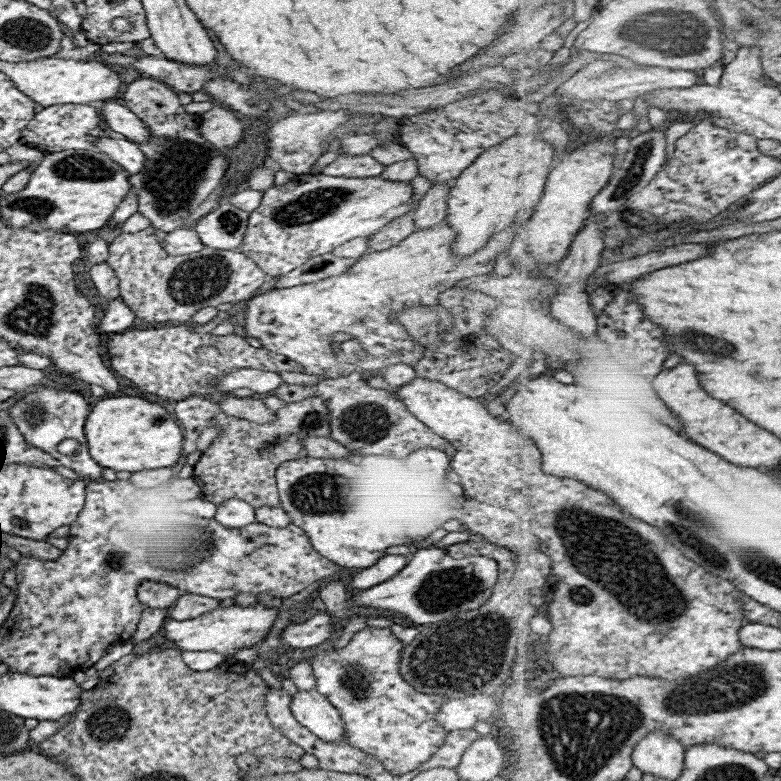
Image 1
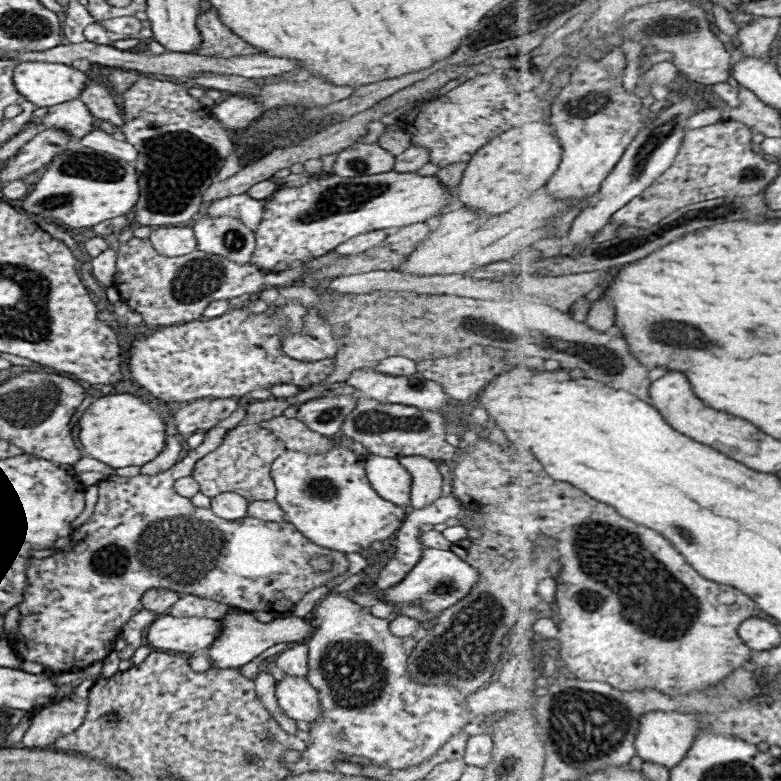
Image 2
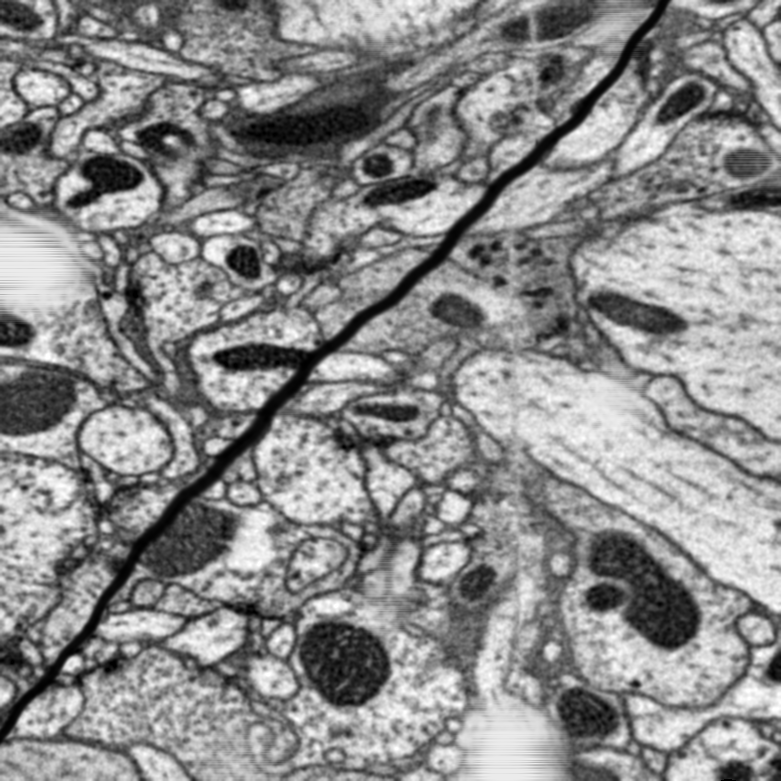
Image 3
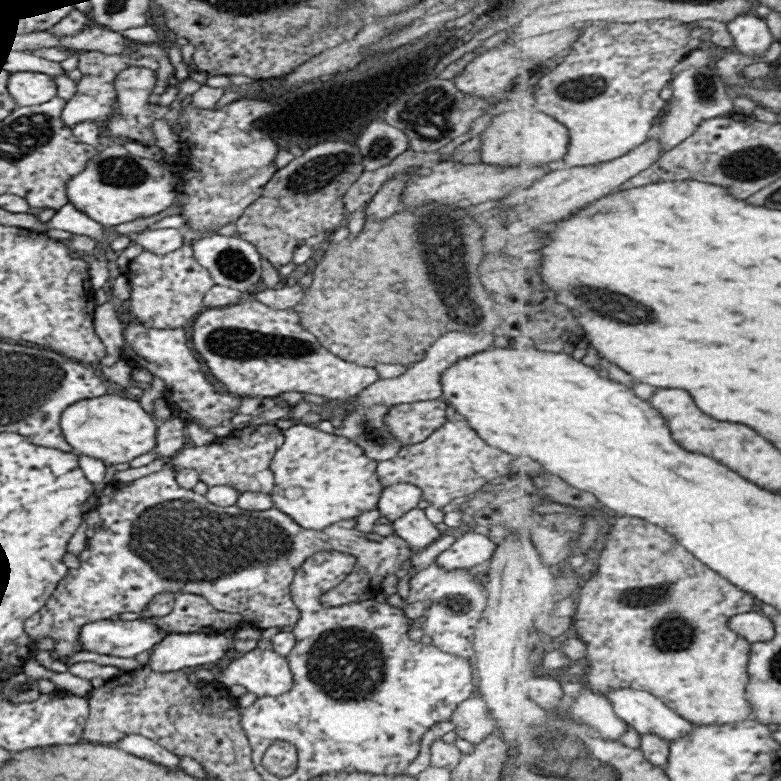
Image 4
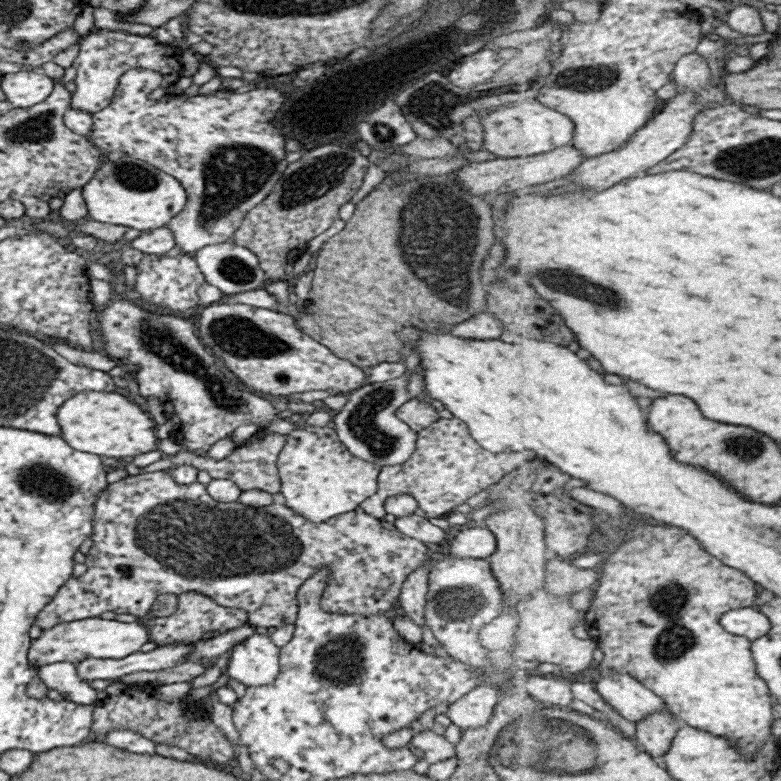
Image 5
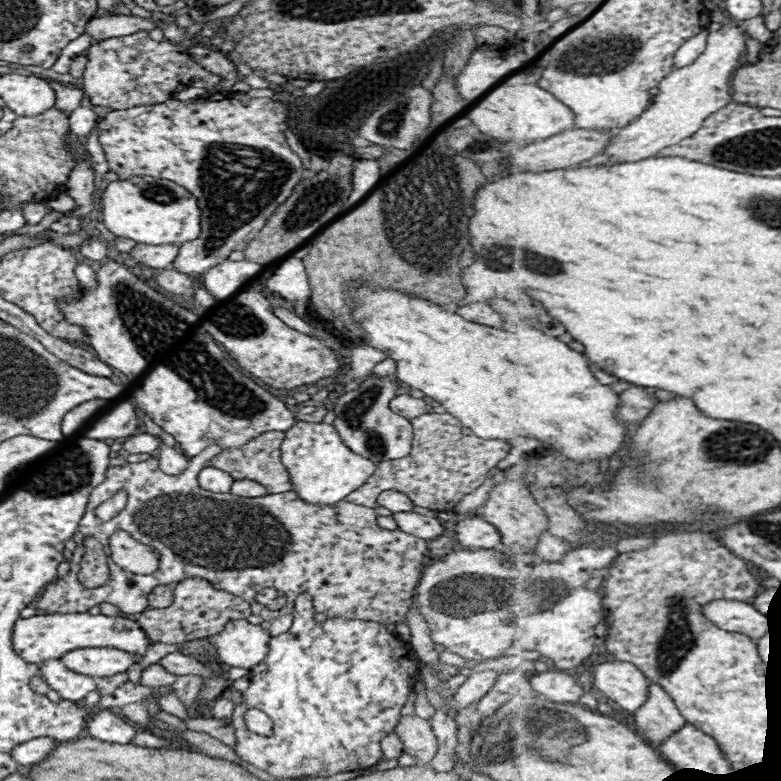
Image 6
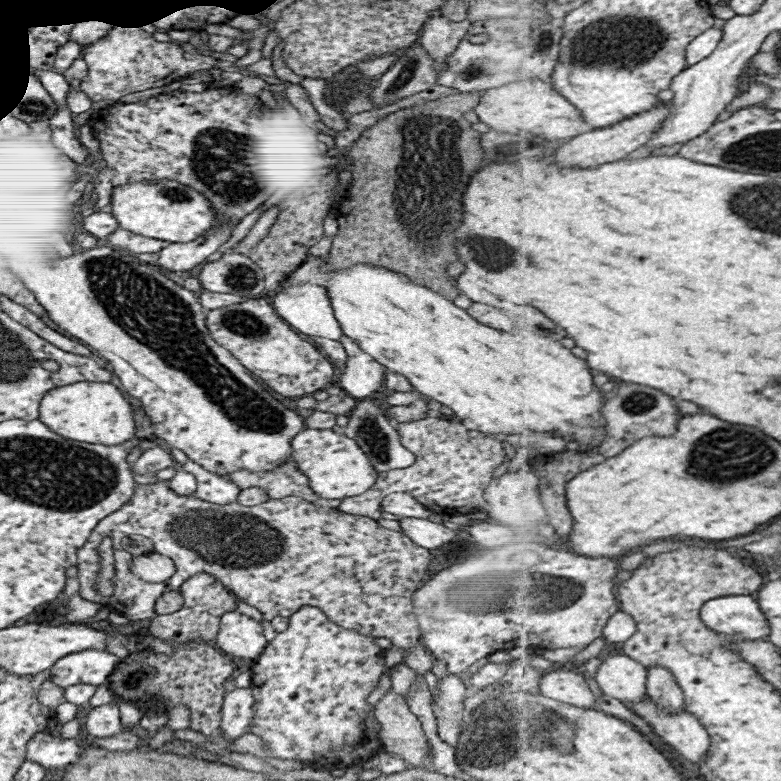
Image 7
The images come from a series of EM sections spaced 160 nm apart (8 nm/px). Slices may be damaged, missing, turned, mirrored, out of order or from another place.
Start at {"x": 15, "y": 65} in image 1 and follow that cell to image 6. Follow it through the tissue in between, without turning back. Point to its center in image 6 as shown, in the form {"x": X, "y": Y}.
{"x": 26, "y": 96}

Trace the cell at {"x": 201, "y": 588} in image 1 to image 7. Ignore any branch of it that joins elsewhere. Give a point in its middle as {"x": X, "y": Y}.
{"x": 287, "y": 554}

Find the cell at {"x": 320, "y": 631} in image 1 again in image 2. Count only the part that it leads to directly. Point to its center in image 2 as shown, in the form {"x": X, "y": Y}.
{"x": 242, "y": 638}

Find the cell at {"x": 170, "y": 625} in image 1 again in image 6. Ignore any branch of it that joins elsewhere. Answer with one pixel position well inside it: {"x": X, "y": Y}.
{"x": 45, "y": 636}

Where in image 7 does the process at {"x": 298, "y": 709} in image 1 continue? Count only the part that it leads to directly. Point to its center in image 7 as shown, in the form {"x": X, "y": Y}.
{"x": 239, "y": 636}

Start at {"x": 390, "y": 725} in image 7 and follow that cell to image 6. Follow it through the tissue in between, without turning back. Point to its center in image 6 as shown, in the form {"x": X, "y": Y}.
{"x": 416, "y": 734}

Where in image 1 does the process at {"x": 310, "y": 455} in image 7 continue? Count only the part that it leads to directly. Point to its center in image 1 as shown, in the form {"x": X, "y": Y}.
{"x": 349, "y": 521}

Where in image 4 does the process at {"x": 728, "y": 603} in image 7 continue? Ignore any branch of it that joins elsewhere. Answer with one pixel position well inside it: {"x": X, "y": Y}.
{"x": 756, "y": 627}

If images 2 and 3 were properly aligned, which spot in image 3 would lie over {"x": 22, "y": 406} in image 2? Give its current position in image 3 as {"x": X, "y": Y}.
{"x": 31, "y": 414}

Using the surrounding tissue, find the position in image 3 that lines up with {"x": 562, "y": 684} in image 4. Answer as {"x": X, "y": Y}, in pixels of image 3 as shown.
{"x": 559, "y": 681}

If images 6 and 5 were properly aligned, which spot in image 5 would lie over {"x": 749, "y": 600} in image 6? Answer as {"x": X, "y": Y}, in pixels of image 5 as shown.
{"x": 751, "y": 602}

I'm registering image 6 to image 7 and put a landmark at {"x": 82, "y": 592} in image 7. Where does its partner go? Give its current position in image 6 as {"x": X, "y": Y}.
{"x": 73, "y": 582}

